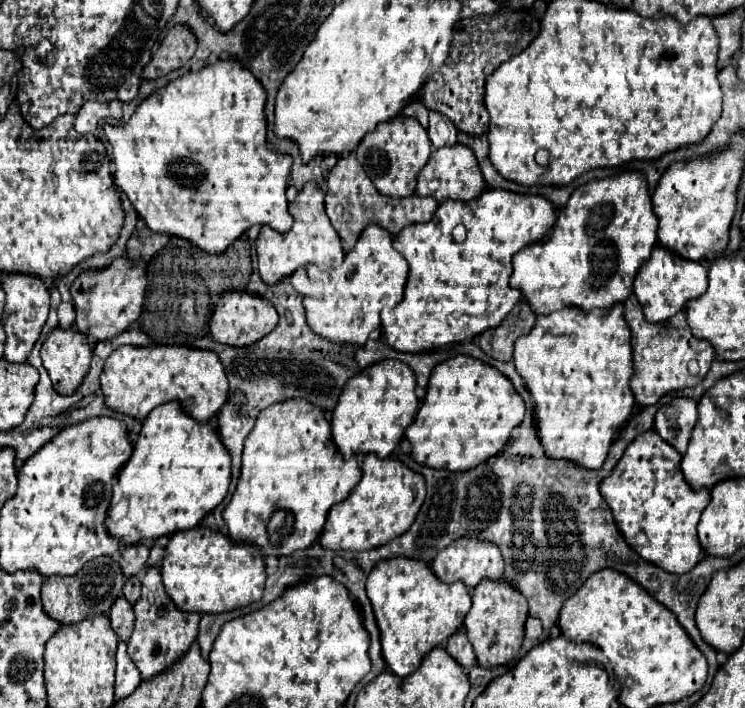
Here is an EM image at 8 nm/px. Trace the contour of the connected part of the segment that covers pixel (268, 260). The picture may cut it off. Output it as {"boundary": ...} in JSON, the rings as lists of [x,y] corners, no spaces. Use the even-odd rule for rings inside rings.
{"boundary":[[[307,182],[305,188],[297,194],[295,202],[289,204],[289,214],[293,216],[293,226],[289,232],[279,234],[271,230],[269,226],[261,228],[261,234],[255,242],[257,248],[257,258],[259,258],[259,272],[265,284],[277,284],[285,276],[291,276],[297,268],[305,268],[309,264],[315,264],[323,270],[327,268],[337,268],[343,262],[343,248],[339,242],[339,236],[335,234],[327,214],[325,214],[325,204],[323,204],[325,194],[317,188],[315,182]]]}

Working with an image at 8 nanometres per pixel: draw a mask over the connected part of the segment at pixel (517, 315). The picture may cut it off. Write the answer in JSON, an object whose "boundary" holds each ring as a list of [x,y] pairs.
{"boundary":[[[525,300],[519,302],[499,328],[493,328],[493,330],[487,330],[481,334],[481,338],[479,338],[481,350],[495,360],[509,362],[513,358],[515,340],[519,336],[525,336],[527,332],[531,332],[531,328],[535,326],[535,320],[537,318],[531,312],[531,306]]]}

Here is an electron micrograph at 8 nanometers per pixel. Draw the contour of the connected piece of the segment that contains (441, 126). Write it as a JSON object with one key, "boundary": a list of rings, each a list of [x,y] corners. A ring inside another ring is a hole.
{"boundary":[[[429,112],[429,140],[435,148],[453,146],[457,144],[457,128],[447,116],[439,112]]]}

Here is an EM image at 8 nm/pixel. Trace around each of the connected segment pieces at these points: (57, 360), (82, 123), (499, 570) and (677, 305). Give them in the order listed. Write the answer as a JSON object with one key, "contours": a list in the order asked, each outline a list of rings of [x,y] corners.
{"contours":[[[[55,328],[41,348],[41,360],[53,388],[61,396],[69,396],[79,388],[83,376],[89,372],[93,344],[85,334],[69,328]]],[[[85,104],[75,116],[77,134],[81,134],[81,136],[95,134],[97,126],[99,126],[99,120],[101,120],[101,112],[105,112],[105,110],[101,110],[97,104]]],[[[455,540],[435,556],[431,568],[441,582],[463,582],[467,588],[475,588],[485,578],[503,578],[503,558],[499,548],[479,540]]],[[[655,246],[651,258],[641,266],[639,274],[635,276],[633,292],[647,316],[647,322],[659,324],[669,320],[677,312],[685,308],[685,304],[693,298],[699,298],[707,290],[707,268],[701,262],[691,262],[675,256],[673,252],[665,250],[663,246]]]]}

